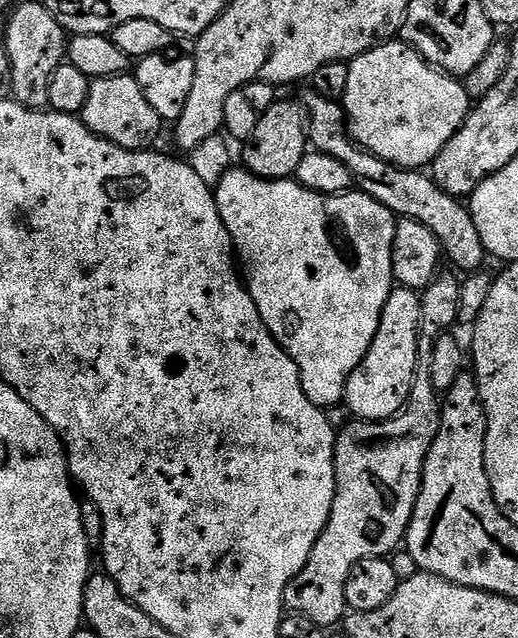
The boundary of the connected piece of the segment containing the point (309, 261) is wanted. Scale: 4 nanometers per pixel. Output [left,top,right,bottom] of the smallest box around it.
[213,168,396,408]

